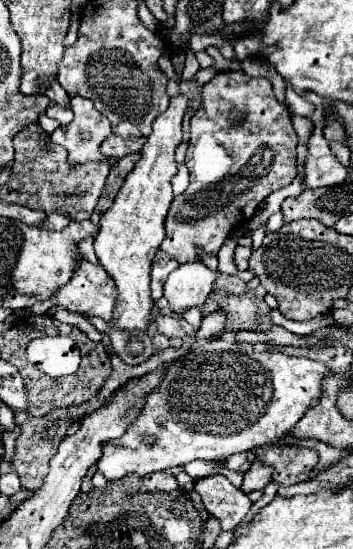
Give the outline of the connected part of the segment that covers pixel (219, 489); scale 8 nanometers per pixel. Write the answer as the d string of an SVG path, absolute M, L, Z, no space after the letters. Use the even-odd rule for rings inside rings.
M211 475L195 481L195 491L201 495L205 509L219 517L223 531L233 531L253 505L251 499L229 483L223 475Z

